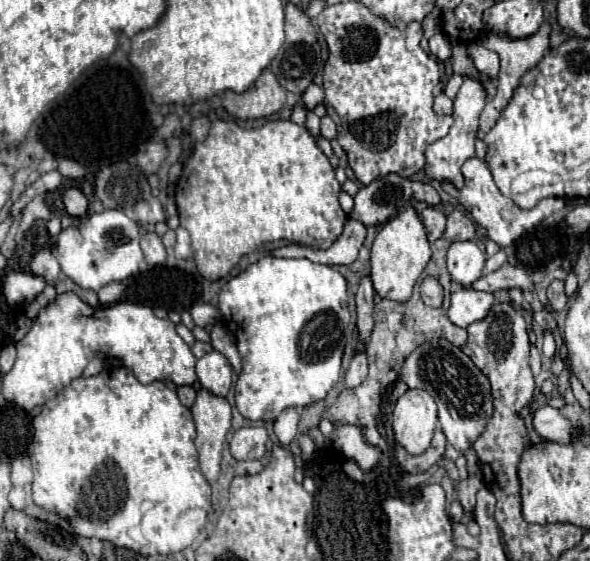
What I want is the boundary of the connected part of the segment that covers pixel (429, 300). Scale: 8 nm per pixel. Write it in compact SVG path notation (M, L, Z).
M426 276L422 286L420 286L420 294L422 300L430 306L430 308L440 308L442 300L444 300L444 290L440 286L440 282L434 276Z

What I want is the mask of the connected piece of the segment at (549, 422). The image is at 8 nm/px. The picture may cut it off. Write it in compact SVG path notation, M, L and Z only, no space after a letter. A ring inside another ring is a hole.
M544 406L534 412L534 430L544 436L546 440L568 444L574 436L574 424L560 410L552 406Z

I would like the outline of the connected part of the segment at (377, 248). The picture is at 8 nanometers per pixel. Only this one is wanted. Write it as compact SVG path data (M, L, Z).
M412 206L400 212L396 218L388 220L378 232L372 244L372 270L370 280L380 298L388 298L394 302L406 302L412 296L412 288L420 278L422 270L430 260L430 244L426 240L426 230Z

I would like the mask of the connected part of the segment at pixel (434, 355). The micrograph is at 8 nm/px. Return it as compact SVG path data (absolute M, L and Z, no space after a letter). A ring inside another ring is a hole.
M438 338L424 342L406 358L400 378L408 384L408 388L422 388L436 400L438 418L448 444L466 454L494 412L490 382L480 368L476 368L476 364L460 348L444 338Z

